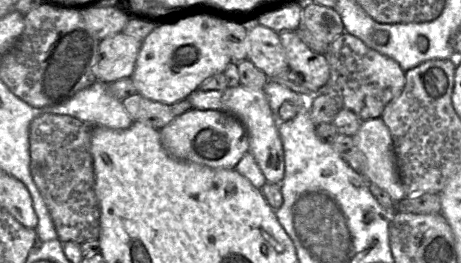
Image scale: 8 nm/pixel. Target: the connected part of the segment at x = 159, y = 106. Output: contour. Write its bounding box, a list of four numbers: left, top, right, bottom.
[122,94,193,130]

